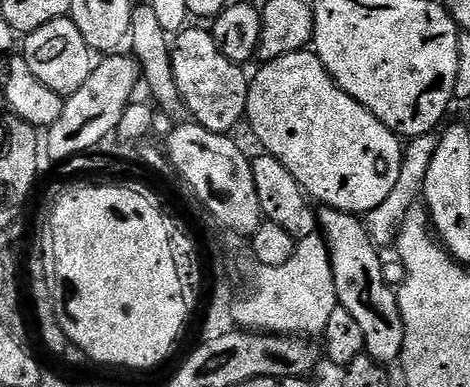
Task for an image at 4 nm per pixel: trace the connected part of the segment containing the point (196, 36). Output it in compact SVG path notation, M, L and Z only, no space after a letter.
M189 25L183 31L175 32L171 40L172 64L174 65L174 81L178 85L178 93L183 110L192 114L192 123L200 127L209 135L227 135L235 132L239 123L245 122L248 113L248 88L250 86L250 75L239 63L230 61L222 49L218 49L218 41L214 41L211 30L204 25Z

